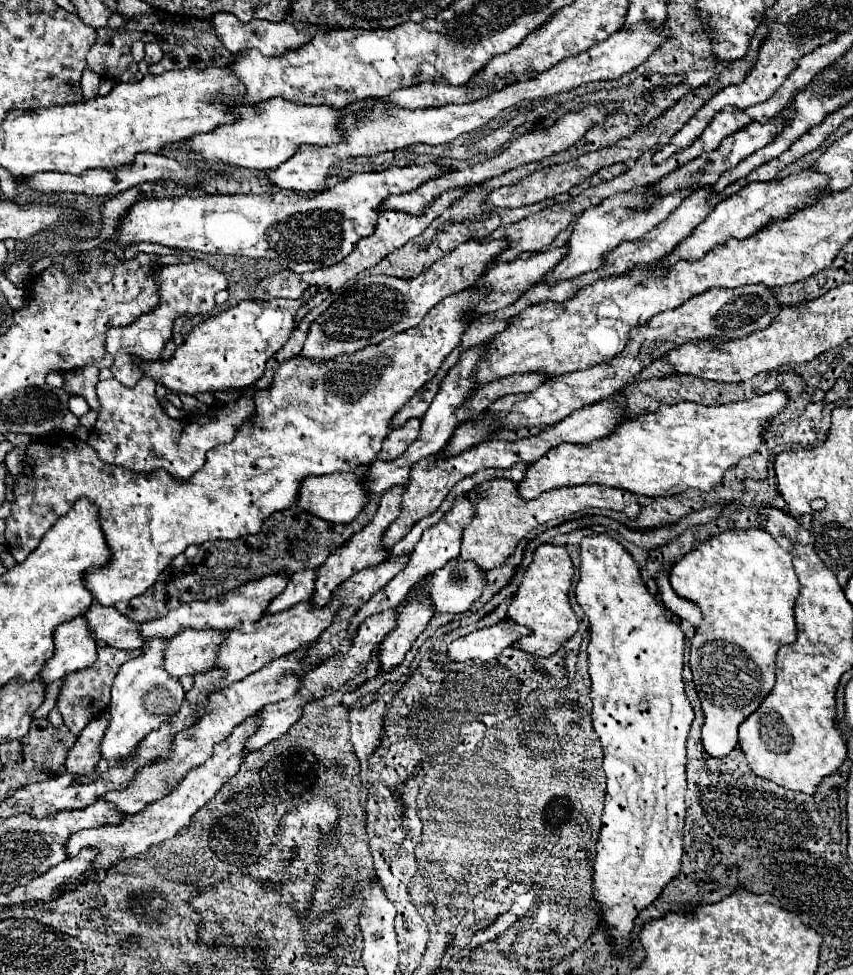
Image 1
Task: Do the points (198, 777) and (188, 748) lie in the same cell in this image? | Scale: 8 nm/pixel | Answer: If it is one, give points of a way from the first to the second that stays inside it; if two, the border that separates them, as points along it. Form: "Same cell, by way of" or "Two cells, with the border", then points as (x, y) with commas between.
Two cells, with the border (163, 795), (166, 794), (169, 788), (177, 787), (177, 784), (189, 770), (204, 764), (214, 754), (214, 747), (227, 738)

